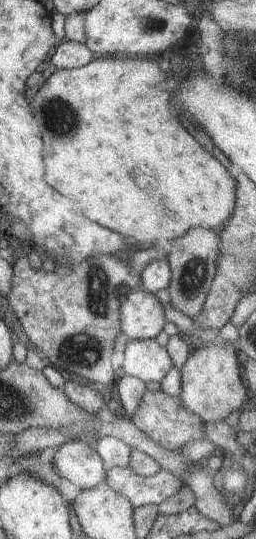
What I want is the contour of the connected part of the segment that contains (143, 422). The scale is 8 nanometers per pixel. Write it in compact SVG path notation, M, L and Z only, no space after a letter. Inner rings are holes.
M155 391L155 393L147 393L145 401L139 411L133 415L132 423L147 437L153 439L155 443L161 445L168 451L181 451L181 447L189 443L189 441L203 440L204 422L199 417L189 413L187 409L181 405L179 398L170 397L163 391Z

